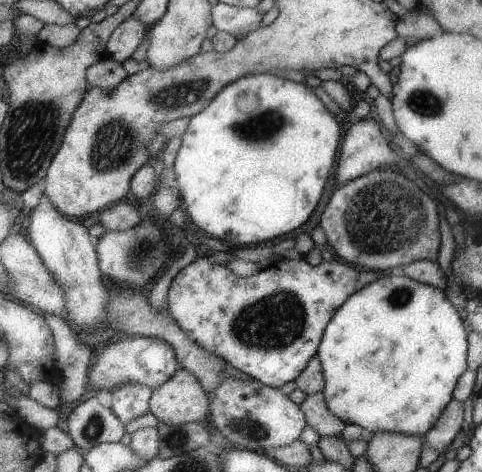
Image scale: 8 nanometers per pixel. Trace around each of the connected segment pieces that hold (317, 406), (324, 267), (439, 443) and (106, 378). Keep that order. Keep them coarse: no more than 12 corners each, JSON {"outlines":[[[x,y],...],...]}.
{"outlines":[[[323,392],[300,407],[320,436],[342,436],[346,424],[328,410]],[[286,254],[240,277],[197,257],[180,328],[250,378],[298,378],[357,267]],[[452,399],[424,435],[439,455],[464,428],[464,402]],[[117,336],[96,349],[90,390],[128,382],[154,390],[174,377],[175,347]]]}

